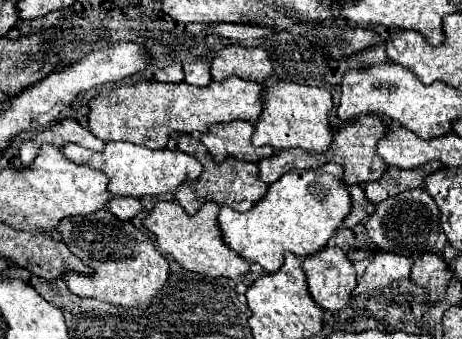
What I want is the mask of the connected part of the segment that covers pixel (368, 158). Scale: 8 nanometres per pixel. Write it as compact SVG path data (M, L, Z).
M364 115L354 123L348 123L344 127L340 127L334 133L334 143L332 149L334 153L340 157L340 165L344 167L344 181L348 185L364 185L368 181L376 181L384 175L384 171L388 169L386 161L376 153L376 143L386 135L388 127L384 123L382 117L376 115Z

